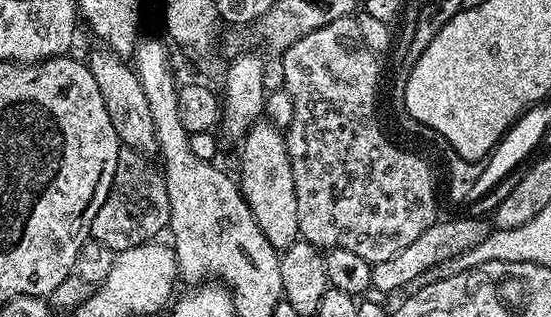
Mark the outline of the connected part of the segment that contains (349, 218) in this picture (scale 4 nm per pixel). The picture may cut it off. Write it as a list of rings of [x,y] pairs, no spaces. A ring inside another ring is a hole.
[[[354,17],[333,20],[333,24],[325,24],[299,40],[294,42],[288,50],[282,51],[281,57],[285,64],[285,89],[289,96],[293,96],[293,120],[287,126],[285,137],[287,140],[287,151],[289,160],[293,168],[293,184],[297,188],[297,224],[299,225],[299,236],[302,241],[319,247],[326,252],[333,248],[346,248],[349,252],[354,252],[356,256],[361,256],[366,262],[372,264],[381,260],[389,260],[401,252],[401,248],[413,244],[425,228],[429,228],[437,220],[435,214],[435,182],[431,179],[432,167],[423,159],[419,159],[412,152],[399,154],[400,147],[389,137],[383,135],[381,127],[375,123],[377,117],[377,101],[375,93],[379,90],[379,62],[380,59],[361,40],[361,32],[357,28]]]

